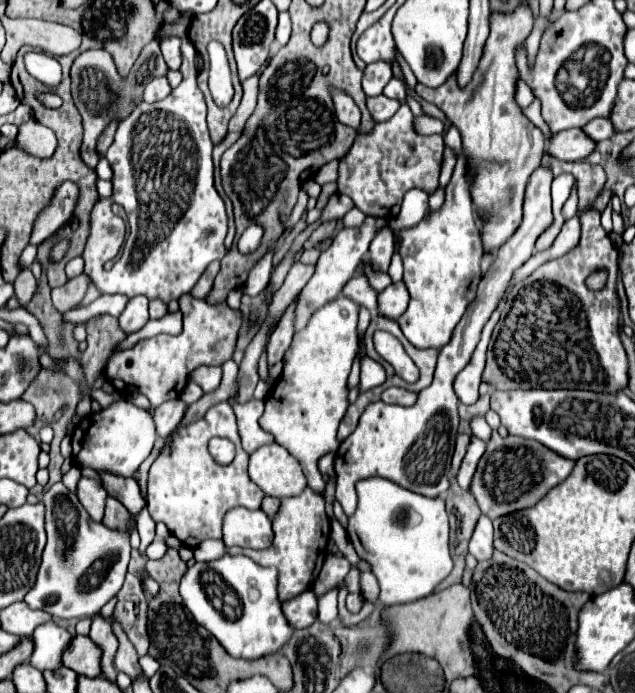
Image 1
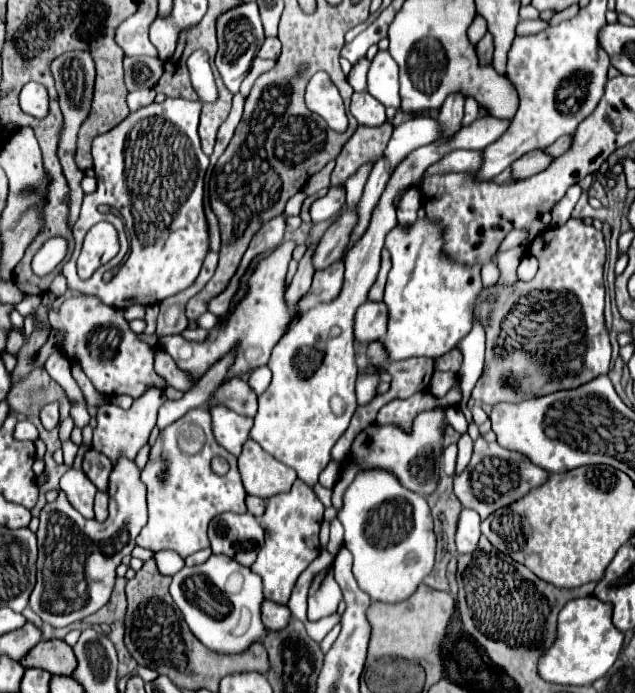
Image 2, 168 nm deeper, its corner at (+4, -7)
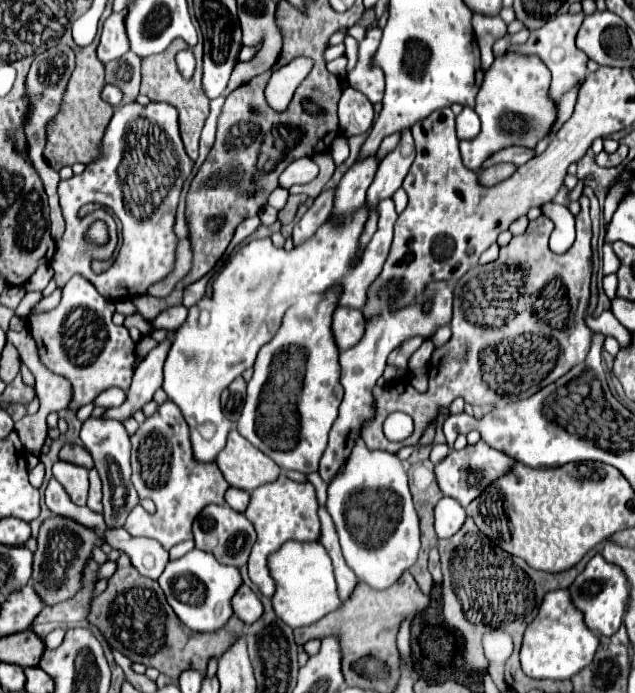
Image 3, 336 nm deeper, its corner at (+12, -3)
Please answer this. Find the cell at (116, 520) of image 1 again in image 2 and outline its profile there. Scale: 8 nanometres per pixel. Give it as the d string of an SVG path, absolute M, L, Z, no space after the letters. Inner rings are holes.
M98 491L96 493L94 511L96 511L96 519L98 521L104 521L108 517L108 493L104 493L104 491Z

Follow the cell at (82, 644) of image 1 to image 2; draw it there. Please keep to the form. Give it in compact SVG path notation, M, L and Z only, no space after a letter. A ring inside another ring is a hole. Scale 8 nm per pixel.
M48 639L32 647L32 651L28 651L20 665L44 669L52 675L72 675L72 671L76 669L76 657L72 653L72 647L68 647L64 641Z

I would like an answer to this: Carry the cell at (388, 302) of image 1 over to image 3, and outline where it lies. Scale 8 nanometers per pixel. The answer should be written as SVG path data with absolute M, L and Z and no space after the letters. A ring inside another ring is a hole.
M338 307L334 311L334 339L336 345L340 345L340 351L346 351L348 347L356 345L360 337L366 331L366 317L358 309L350 307Z

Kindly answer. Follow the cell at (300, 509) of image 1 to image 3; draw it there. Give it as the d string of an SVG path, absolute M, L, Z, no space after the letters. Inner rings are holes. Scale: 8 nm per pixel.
M284 473L268 485L262 485L252 491L252 499L244 515L252 521L258 539L252 547L248 559L248 577L258 587L264 597L272 597L276 593L276 581L268 569L268 557L278 551L286 541L300 541L310 543L320 537L320 519L318 519L318 501L312 483L296 483L288 479Z

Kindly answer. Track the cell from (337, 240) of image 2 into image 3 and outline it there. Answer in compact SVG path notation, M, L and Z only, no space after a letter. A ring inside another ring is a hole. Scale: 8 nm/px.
M368 157L368 159L356 161L354 167L346 171L340 185L336 187L334 209L332 209L334 217L352 215L352 211L358 211L364 205L366 189L370 187L376 169L378 169L378 159Z

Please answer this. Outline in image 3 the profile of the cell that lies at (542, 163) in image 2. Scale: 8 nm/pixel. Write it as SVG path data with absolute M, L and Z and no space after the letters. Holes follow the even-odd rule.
M498 163L498 165L492 165L488 169L482 169L478 173L478 179L484 183L484 185L496 185L508 177L512 177L516 173L516 167L514 163Z

